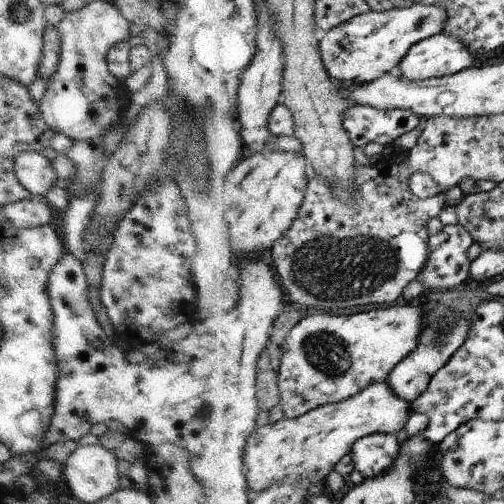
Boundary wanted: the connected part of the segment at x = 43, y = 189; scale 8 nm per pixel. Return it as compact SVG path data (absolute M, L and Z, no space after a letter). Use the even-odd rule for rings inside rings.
M22 151L15 156L13 162L15 175L28 192L36 198L44 199L45 194L55 184L58 178L51 160L38 151Z

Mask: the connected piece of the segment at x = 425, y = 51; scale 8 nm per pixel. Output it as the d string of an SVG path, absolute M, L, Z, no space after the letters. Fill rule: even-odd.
M440 33L414 46L399 67L404 78L427 81L458 74L462 69L472 67L474 59L458 37Z

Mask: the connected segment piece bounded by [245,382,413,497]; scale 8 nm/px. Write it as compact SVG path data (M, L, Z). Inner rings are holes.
M383 382L373 384L352 399L318 407L300 418L284 418L258 427L245 450L252 496L288 480L306 486L316 481L326 484L330 473L350 454L357 440L376 433L396 434L408 424L412 413L412 403L397 397L389 382Z

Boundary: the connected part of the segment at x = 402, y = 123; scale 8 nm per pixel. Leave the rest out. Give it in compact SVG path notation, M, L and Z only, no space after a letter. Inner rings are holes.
M356 104L345 115L345 125L355 146L378 142L386 148L400 136L420 126L420 115L406 109L386 110L372 105Z

